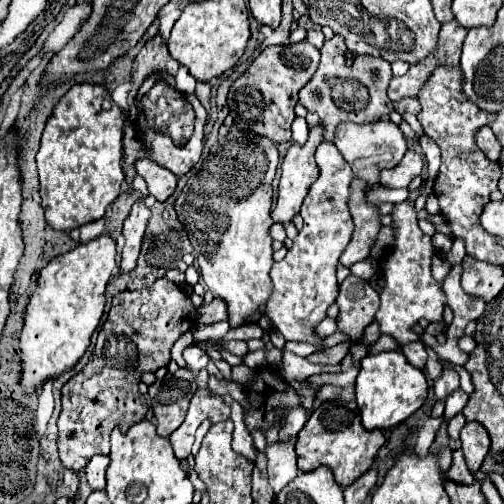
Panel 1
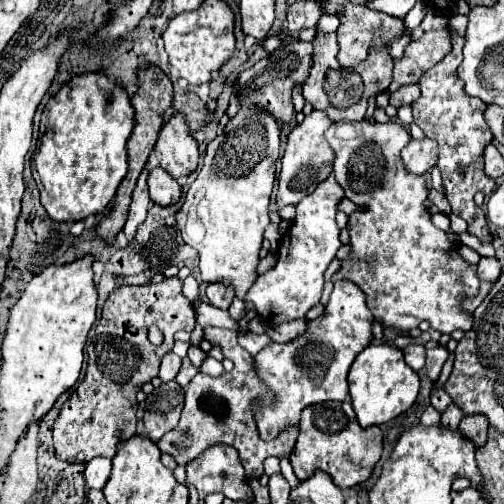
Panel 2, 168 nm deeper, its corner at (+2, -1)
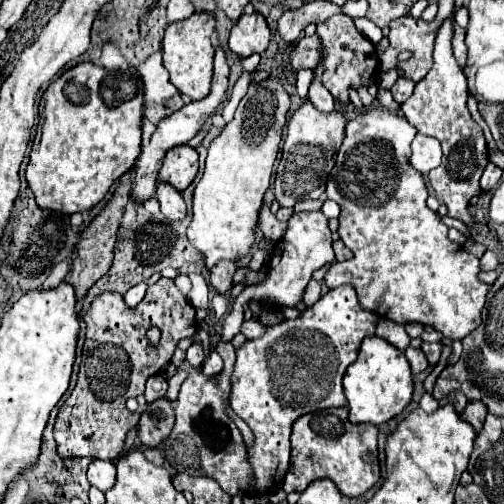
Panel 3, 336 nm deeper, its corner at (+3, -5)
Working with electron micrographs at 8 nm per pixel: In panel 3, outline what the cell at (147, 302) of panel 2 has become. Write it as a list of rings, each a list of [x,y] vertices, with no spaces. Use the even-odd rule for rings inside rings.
[[[160,279],[158,283],[150,285],[146,291],[146,297],[136,307],[128,307],[120,293],[102,293],[92,301],[86,313],[86,343],[82,347],[82,363],[80,363],[78,381],[72,395],[64,403],[70,409],[70,413],[58,413],[56,425],[54,425],[54,441],[58,445],[58,455],[62,459],[92,457],[92,459],[114,461],[122,453],[126,433],[132,427],[136,427],[140,419],[136,413],[130,413],[126,409],[126,401],[130,397],[142,395],[148,377],[156,375],[172,359],[176,343],[196,333],[198,327],[196,327],[194,315],[196,315],[194,307],[180,293],[174,279]],[[150,325],[156,325],[162,331],[160,347],[148,347],[146,331]]]

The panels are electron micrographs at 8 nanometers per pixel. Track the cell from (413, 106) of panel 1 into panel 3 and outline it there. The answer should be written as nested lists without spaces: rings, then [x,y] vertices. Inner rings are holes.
[[[398,77],[398,81],[392,85],[392,95],[398,103],[404,103],[410,95],[412,95],[412,89],[414,89],[416,83],[412,83],[408,77]]]

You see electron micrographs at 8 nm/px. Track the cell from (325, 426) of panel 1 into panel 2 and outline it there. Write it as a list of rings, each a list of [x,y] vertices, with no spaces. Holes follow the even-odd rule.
[[[327,401],[303,409],[299,437],[289,461],[301,481],[309,479],[317,469],[321,469],[333,477],[337,487],[349,489],[371,477],[381,457],[381,447],[381,429],[375,425],[359,427],[349,401]]]

